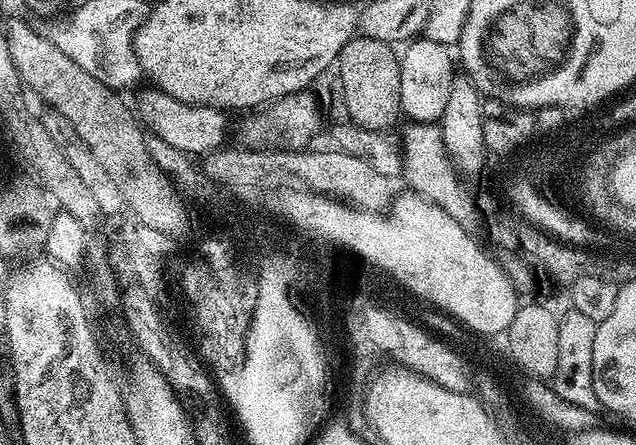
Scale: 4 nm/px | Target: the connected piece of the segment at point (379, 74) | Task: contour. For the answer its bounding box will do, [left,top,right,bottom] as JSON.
[339,36,402,132]

